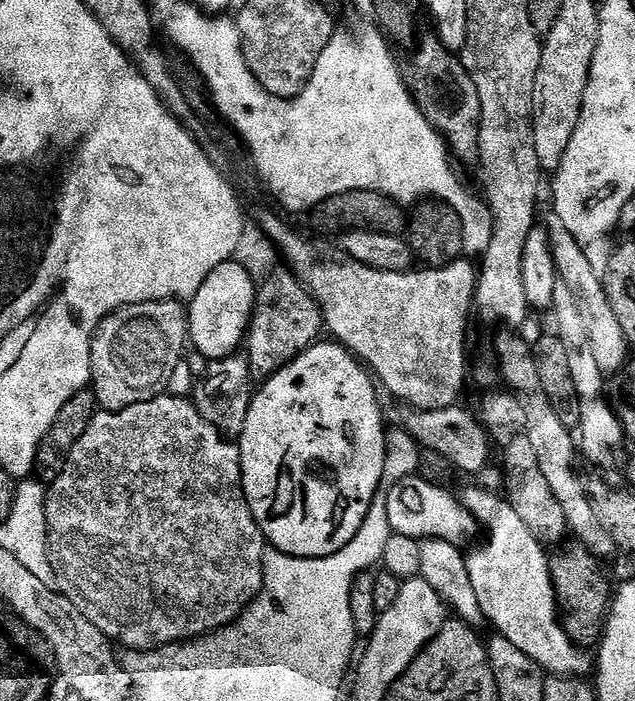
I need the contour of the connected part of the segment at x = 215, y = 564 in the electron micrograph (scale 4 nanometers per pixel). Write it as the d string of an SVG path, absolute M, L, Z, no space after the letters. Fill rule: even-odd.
M157 394L151 400L126 406L117 412L97 411L68 453L64 469L51 481L44 509L48 523L46 553L52 576L56 579L55 591L67 599L72 608L92 623L103 637L120 643L132 652L151 652L153 648L165 648L168 644L183 644L185 640L194 640L197 636L206 636L218 628L225 628L251 604L260 590L266 541L252 511L248 509L248 501L244 499L240 483L240 449L233 441L231 444L219 428L201 418L191 399Z

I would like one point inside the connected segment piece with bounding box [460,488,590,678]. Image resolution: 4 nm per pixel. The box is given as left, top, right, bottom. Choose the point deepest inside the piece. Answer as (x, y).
(514, 590)

